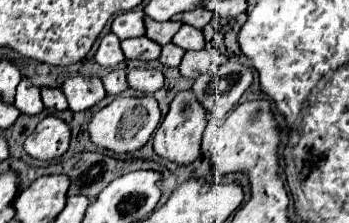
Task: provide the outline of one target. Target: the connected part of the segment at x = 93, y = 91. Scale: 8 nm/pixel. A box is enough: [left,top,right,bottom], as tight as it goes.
[64,75,106,113]

